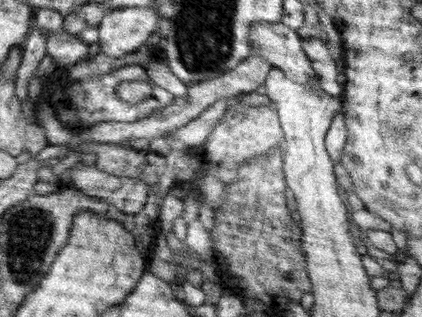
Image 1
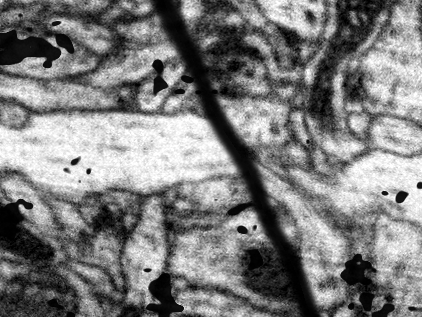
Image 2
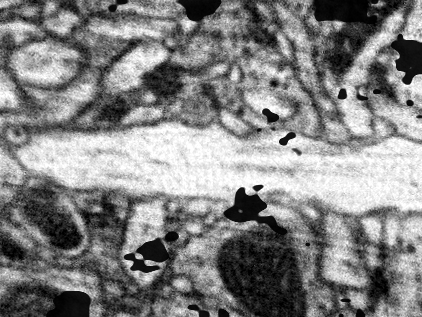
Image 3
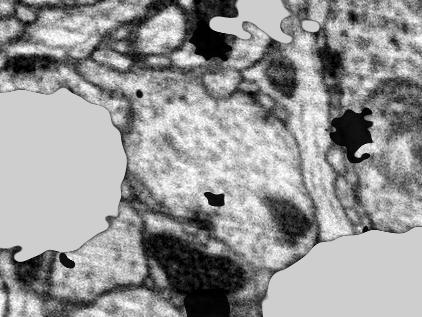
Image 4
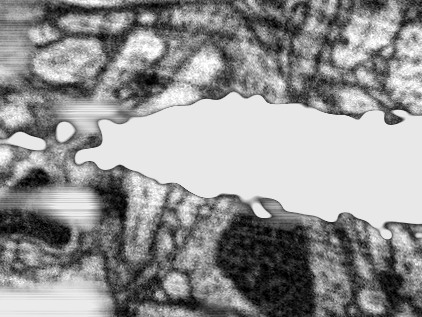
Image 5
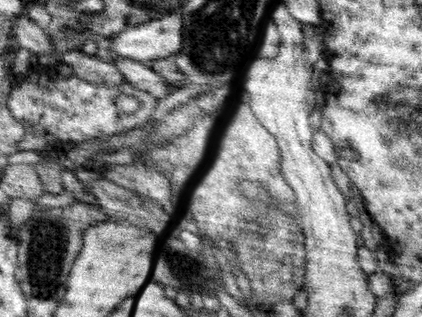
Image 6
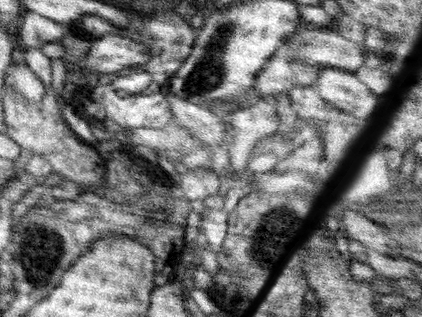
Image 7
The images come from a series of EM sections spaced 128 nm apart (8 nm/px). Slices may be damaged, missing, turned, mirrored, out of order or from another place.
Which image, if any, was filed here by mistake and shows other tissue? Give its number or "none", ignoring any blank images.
none

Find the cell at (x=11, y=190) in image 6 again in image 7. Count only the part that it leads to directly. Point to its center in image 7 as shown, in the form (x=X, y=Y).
(x=0, y=144)

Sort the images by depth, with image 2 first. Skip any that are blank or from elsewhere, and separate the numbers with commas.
2, 3, 5, 7, 1, 6, 4

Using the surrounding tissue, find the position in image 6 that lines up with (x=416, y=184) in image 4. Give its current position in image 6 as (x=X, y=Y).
(x=411, y=176)

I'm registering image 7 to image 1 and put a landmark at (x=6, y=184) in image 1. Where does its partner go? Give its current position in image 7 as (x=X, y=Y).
(x=12, y=185)

